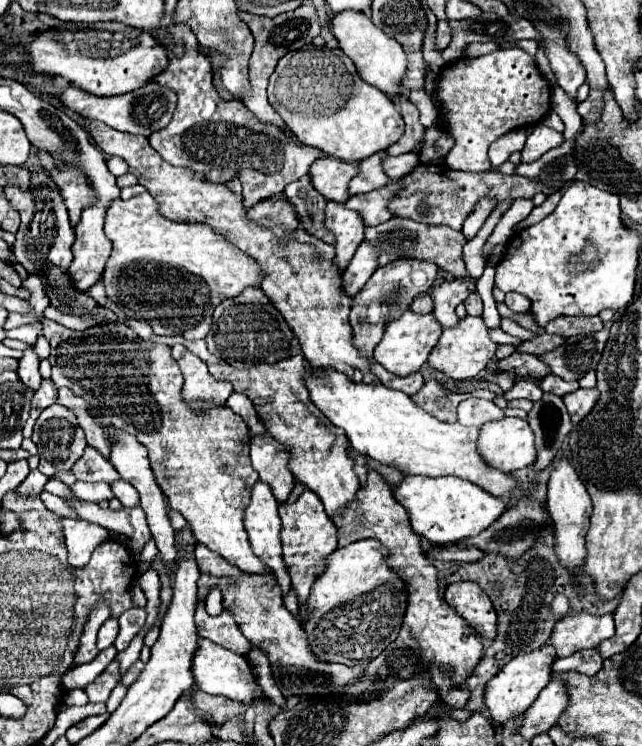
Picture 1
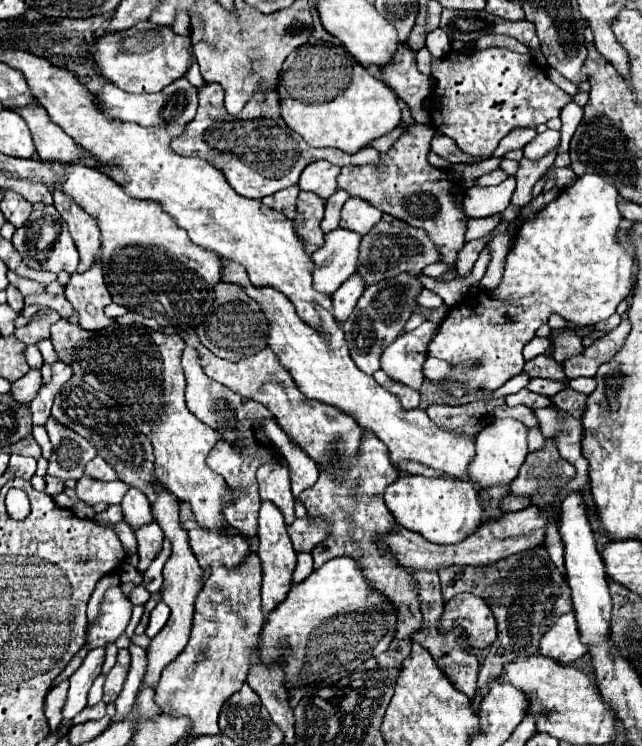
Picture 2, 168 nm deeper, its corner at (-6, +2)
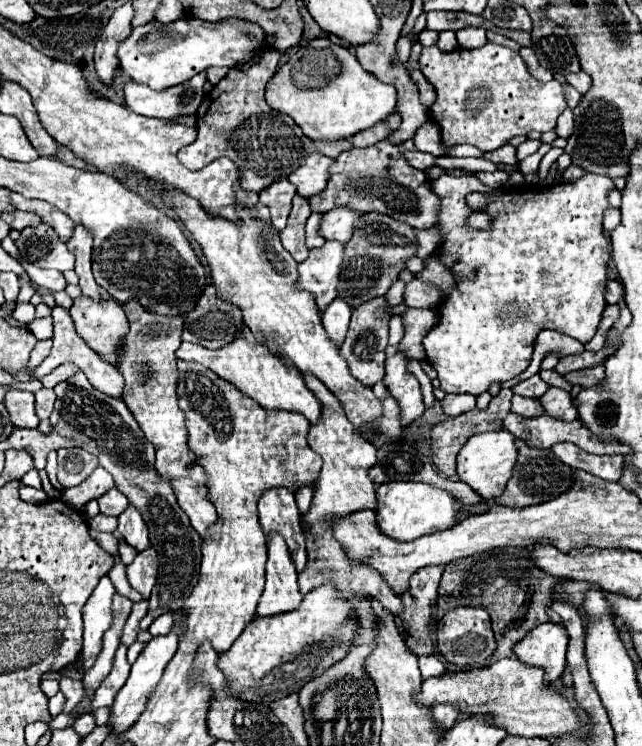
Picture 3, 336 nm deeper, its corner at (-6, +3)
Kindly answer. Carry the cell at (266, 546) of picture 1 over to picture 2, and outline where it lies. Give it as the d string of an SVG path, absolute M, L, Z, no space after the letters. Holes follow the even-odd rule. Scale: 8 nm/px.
M263 502L259 510L259 558L263 562L263 588L261 588L263 606L261 608L265 614L269 614L275 606L279 606L287 598L287 592L293 586L293 570L297 562L297 554L291 548L291 538L287 536L283 514L271 502Z

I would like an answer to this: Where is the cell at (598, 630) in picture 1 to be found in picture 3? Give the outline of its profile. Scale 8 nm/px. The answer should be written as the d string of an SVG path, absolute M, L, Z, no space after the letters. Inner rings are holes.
M547 621L535 627L523 641L519 641L513 651L523 663L543 667L547 681L553 683L565 671L565 649L569 635L563 623Z

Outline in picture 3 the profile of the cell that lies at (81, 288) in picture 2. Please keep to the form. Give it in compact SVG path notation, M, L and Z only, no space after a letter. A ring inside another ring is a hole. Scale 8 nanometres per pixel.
M79 295L71 305L71 317L75 321L77 333L85 339L85 343L107 363L115 365L119 361L117 347L123 335L129 331L123 305L107 297L95 301L91 297Z

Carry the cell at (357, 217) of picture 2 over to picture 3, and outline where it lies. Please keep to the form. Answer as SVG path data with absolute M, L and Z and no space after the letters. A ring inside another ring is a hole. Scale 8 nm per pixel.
M337 207L325 213L319 231L325 239L337 239L341 243L347 243L353 235L355 221L359 221L361 217L361 211L355 211L351 207Z

